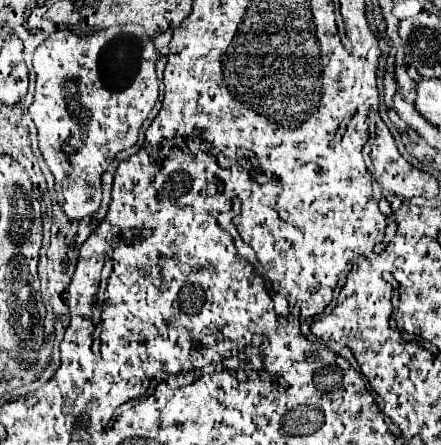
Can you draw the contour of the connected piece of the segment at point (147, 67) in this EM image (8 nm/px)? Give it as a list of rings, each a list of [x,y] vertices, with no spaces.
[[[114,25],[106,31],[92,33],[88,37],[78,37],[72,31],[52,33],[34,51],[36,69],[36,93],[30,105],[32,121],[38,129],[38,143],[48,169],[56,179],[56,201],[62,211],[72,219],[84,219],[100,207],[102,199],[102,173],[108,169],[116,153],[130,149],[138,141],[138,131],[154,103],[158,101],[158,81],[154,63],[158,53],[140,25]]]

